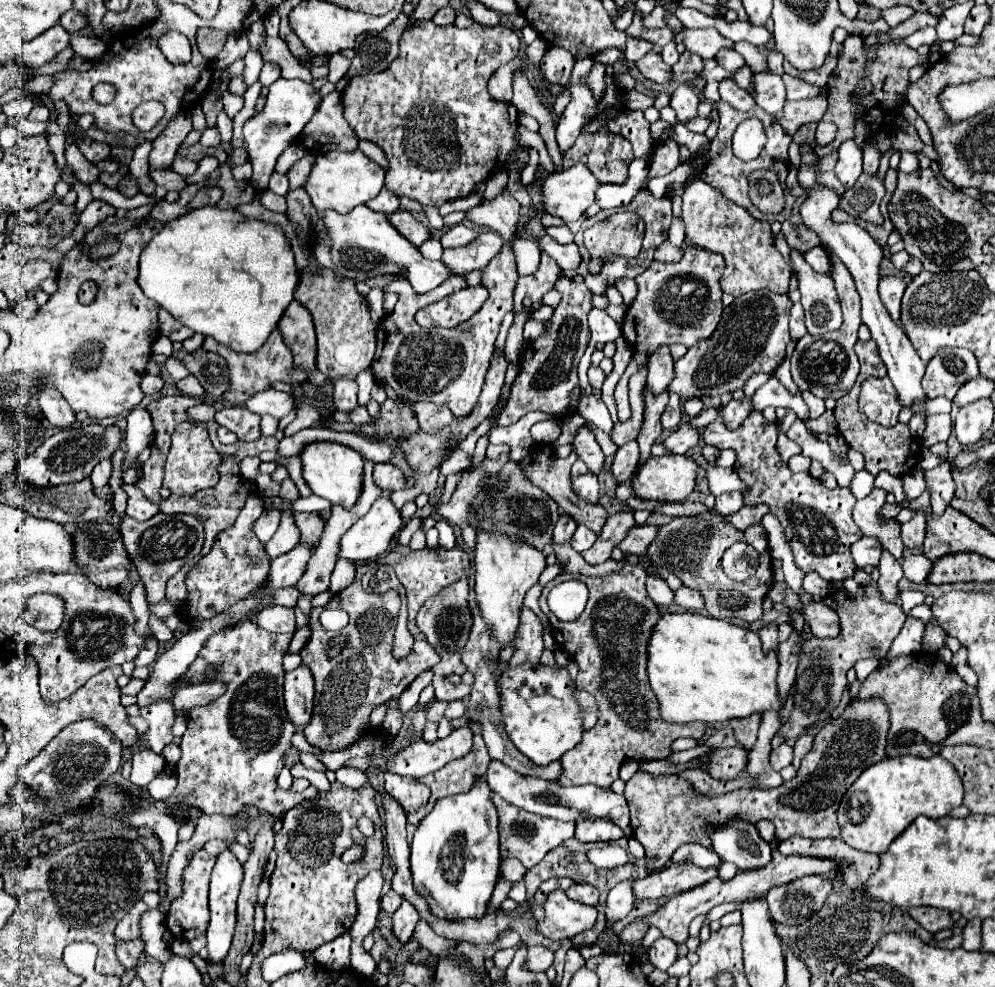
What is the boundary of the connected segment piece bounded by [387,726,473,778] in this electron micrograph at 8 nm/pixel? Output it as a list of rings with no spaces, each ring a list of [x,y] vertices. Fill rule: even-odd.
[[[469,726],[457,728],[447,738],[437,740],[433,744],[425,740],[415,740],[397,754],[387,758],[387,770],[401,776],[421,778],[425,774],[437,772],[453,758],[467,756],[471,744],[473,744],[473,734]]]

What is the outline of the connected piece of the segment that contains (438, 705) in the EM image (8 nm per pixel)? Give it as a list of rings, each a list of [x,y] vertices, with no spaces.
[[[435,700],[435,702],[431,702],[427,708],[425,708],[425,714],[427,714],[427,720],[433,720],[433,722],[439,722],[439,718],[443,716],[443,712],[445,712],[445,708],[447,708],[447,702],[439,702],[439,700]]]

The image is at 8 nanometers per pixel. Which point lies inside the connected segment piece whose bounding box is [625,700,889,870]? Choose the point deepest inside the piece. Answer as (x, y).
(665, 813)

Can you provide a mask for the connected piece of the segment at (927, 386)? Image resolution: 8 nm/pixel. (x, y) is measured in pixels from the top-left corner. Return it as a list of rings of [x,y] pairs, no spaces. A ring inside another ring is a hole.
[[[941,348],[927,364],[923,390],[929,398],[953,398],[957,390],[979,376],[975,356],[967,348]]]

